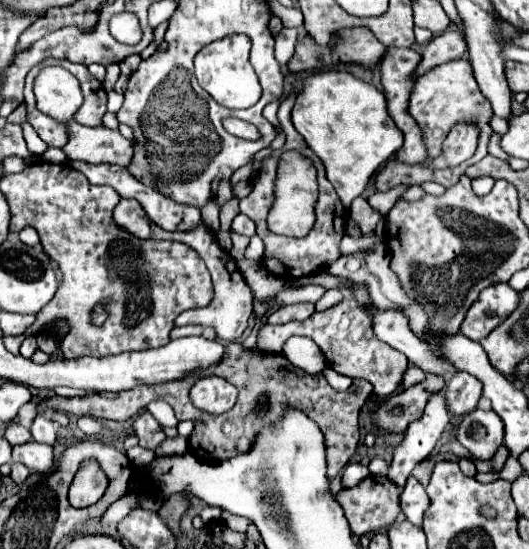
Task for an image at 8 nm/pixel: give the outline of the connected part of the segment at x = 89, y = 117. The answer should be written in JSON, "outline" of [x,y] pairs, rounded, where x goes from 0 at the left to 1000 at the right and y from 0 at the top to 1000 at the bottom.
{"outline":[[[121,122],[125,129],[136,129],[136,137],[151,148],[159,166],[159,188],[155,199],[142,208],[140,219],[151,228],[189,231],[193,213],[200,206],[200,166],[193,151],[170,137],[163,122]]]}

